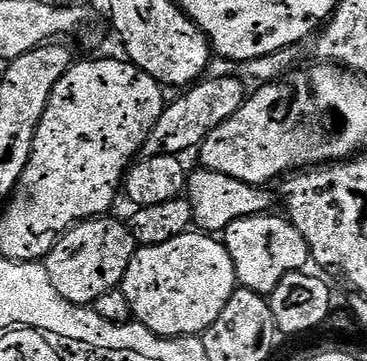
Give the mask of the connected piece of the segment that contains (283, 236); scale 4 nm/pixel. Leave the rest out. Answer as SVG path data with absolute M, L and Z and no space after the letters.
M261 215L247 217L230 223L222 230L222 240L234 263L237 282L243 288L271 295L274 287L286 279L286 275L301 272L309 264L310 254L306 239L283 216Z

